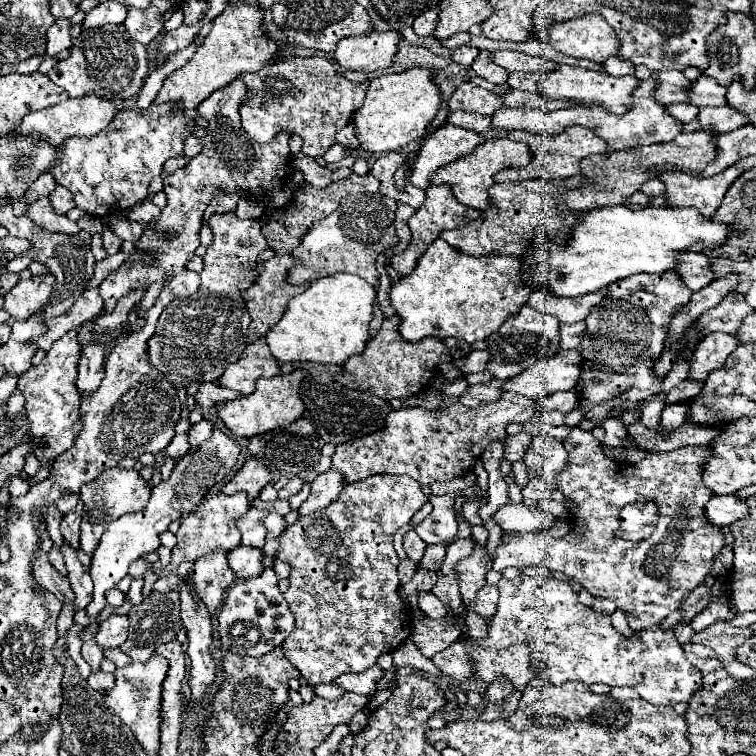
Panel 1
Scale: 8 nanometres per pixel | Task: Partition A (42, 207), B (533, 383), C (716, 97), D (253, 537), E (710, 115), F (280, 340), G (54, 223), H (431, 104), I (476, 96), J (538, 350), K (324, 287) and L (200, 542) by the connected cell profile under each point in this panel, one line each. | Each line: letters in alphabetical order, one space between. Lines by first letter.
A G
B
C
D
E
F K
H
I
J
L

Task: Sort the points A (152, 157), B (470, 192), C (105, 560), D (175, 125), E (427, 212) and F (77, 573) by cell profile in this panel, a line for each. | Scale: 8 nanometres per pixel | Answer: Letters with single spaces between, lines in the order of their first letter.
A D
B
C
E
F

